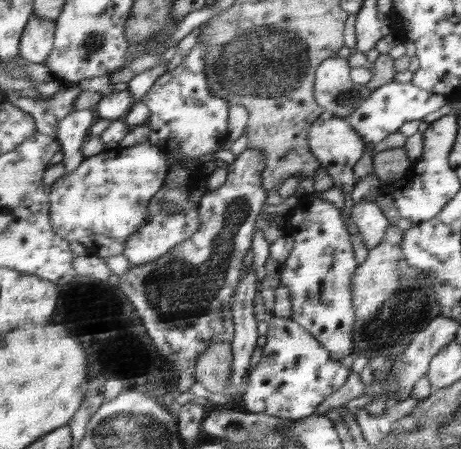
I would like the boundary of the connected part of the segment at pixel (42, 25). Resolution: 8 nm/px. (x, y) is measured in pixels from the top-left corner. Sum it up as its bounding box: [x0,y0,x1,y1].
[18,17,57,64]

